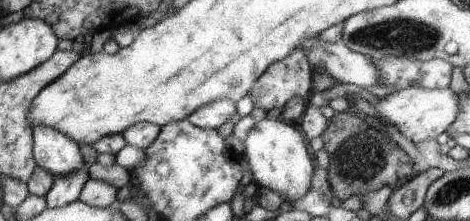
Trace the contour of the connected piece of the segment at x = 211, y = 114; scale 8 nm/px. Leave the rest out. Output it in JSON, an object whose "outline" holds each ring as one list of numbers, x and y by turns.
{"outline":[[221,98,197,108,195,112,187,116,193,125,200,128,217,129,236,113,236,103,232,99]]}

